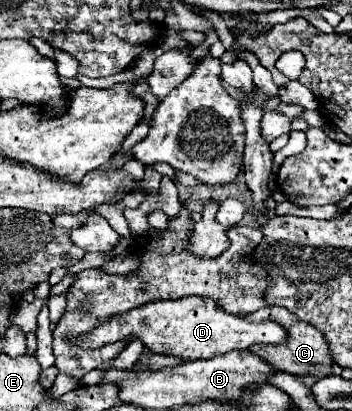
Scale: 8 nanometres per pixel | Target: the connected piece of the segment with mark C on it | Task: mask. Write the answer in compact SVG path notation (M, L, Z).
M266 306L258 312L252 312L252 314L246 314L244 316L248 322L262 322L262 320L274 320L278 322L280 326L284 326L286 330L286 342L282 344L276 344L276 346L252 346L250 352L266 358L266 362L270 362L276 370L284 370L288 374L294 374L294 376L326 376L332 372L332 364L334 360L330 358L330 352L328 352L328 346L326 346L326 340L322 338L322 332L302 320L298 320L290 310L282 308L282 306Z

